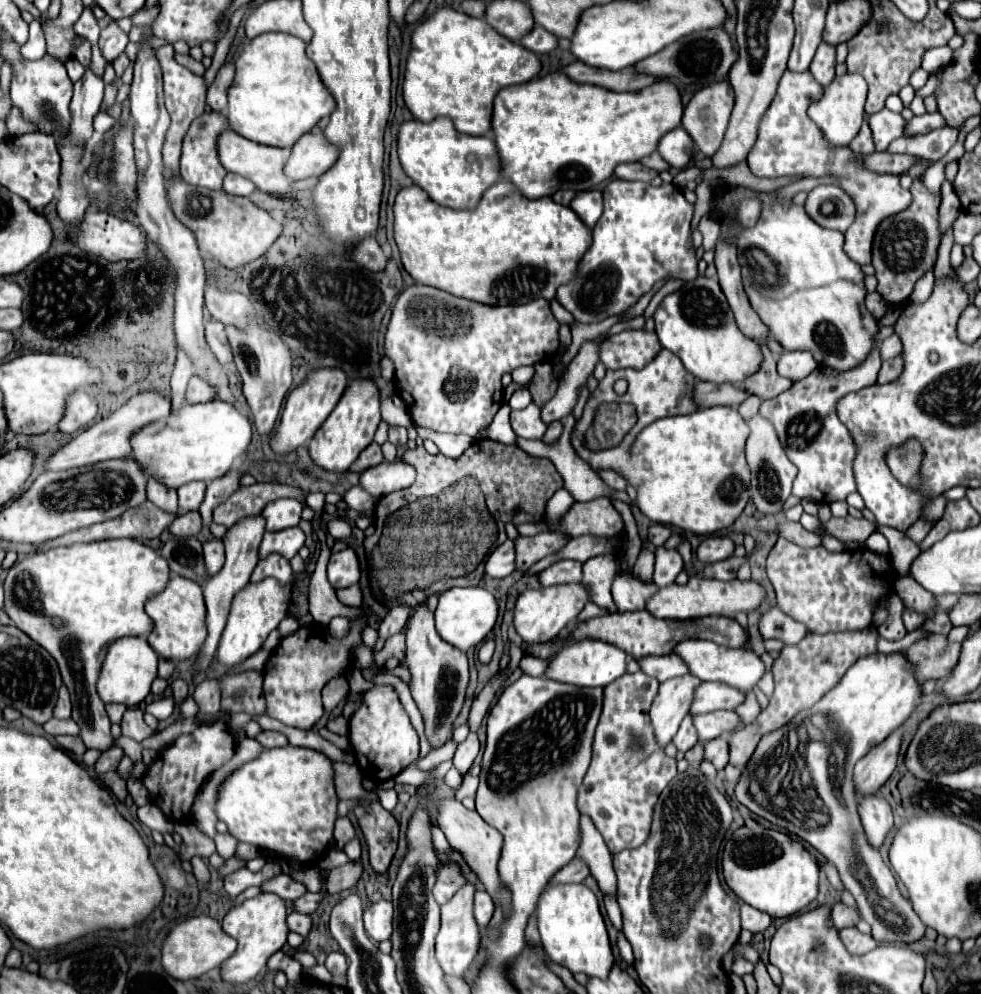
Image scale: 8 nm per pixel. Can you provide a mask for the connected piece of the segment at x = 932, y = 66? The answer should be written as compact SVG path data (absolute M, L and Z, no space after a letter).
M939 46L939 48L931 48L925 52L925 56L921 58L921 68L927 70L929 74L941 70L943 66L947 66L951 62L951 48L949 46Z

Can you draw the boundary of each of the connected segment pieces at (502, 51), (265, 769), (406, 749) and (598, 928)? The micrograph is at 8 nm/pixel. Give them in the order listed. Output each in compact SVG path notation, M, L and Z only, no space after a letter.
M439 8L411 34L403 100L421 122L449 116L461 134L489 134L495 94L505 86L535 78L539 70L541 64L533 52L495 32L483 18Z
M269 748L263 750L257 758L235 768L217 790L215 798L215 814L221 822L227 824L229 834L239 842L247 842L257 846L265 854L275 854L279 858L289 858L301 864L317 862L331 846L333 824L337 820L337 794L333 786L333 768L331 760L309 748Z
M391 686L385 692L365 692L361 706L349 720L349 744L363 776L373 782L395 778L419 754L419 736L405 712L397 692Z
M549 884L541 892L535 914L543 948L553 962L569 968L573 974L583 972L597 978L605 978L609 974L609 968L613 966L613 952L597 896L591 888L585 884Z

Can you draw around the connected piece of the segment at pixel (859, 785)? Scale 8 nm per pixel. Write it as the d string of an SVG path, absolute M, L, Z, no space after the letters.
M891 732L881 744L867 752L863 760L855 764L855 798L869 792L879 792L885 780L897 766L897 756L901 748L901 732Z

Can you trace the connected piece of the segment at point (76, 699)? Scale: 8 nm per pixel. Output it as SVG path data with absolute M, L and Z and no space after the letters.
M105 540L35 552L13 564L5 576L5 606L11 622L41 644L59 664L71 694L71 718L81 728L87 748L107 752L115 746L111 720L97 696L95 682L111 642L125 636L147 636L153 626L143 610L149 596L161 592L171 572L155 550L137 540Z

